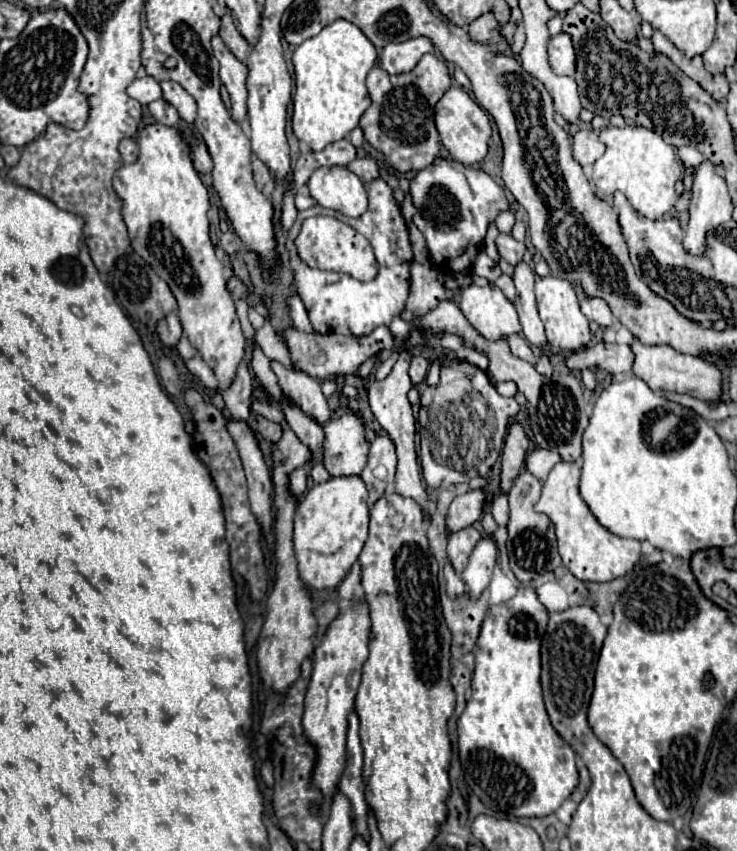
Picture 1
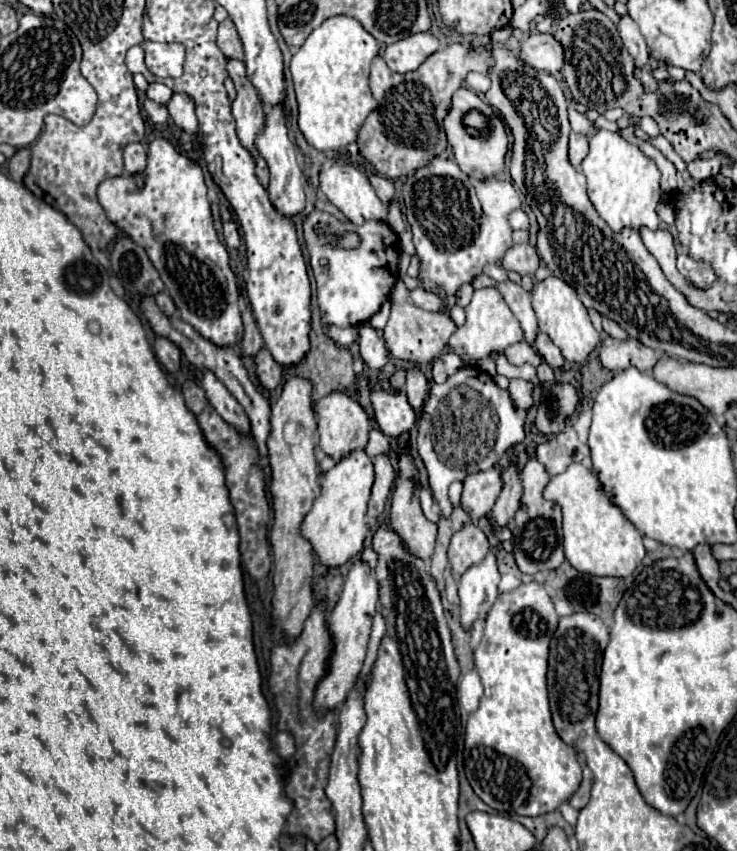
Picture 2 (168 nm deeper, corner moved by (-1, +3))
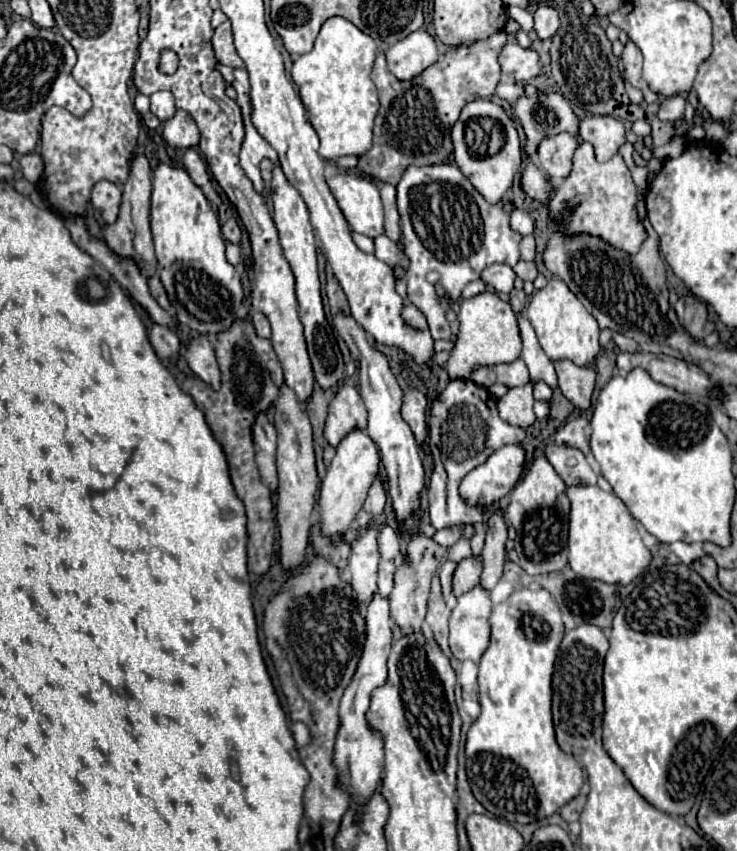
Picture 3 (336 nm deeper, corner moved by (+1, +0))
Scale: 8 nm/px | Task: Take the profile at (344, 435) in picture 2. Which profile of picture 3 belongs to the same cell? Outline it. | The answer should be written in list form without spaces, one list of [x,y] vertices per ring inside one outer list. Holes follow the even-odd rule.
[[[342,385],[336,391],[336,397],[330,403],[328,419],[324,437],[332,447],[338,447],[338,443],[352,431],[352,429],[366,429],[368,413],[366,407],[352,385]]]

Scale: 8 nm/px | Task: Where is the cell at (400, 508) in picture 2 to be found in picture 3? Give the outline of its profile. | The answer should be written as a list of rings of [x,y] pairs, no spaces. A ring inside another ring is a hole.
[[[412,535],[406,543],[406,553],[410,557],[410,565],[402,563],[396,577],[394,577],[394,589],[392,589],[392,619],[396,623],[396,629],[402,635],[410,635],[422,629],[424,617],[426,617],[426,601],[430,595],[430,579],[442,559],[442,555],[446,553],[444,547],[440,547],[434,539],[428,539],[424,535]]]

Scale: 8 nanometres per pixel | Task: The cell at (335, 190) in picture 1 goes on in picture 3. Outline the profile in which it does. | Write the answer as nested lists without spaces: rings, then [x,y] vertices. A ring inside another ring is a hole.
[[[338,173],[328,179],[328,187],[346,215],[352,231],[376,239],[384,233],[384,211],[378,187],[360,175]]]

